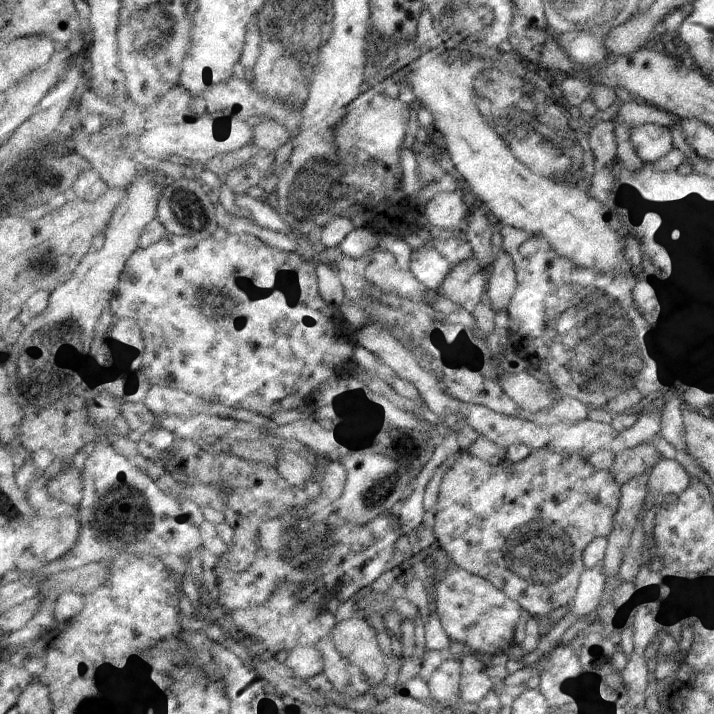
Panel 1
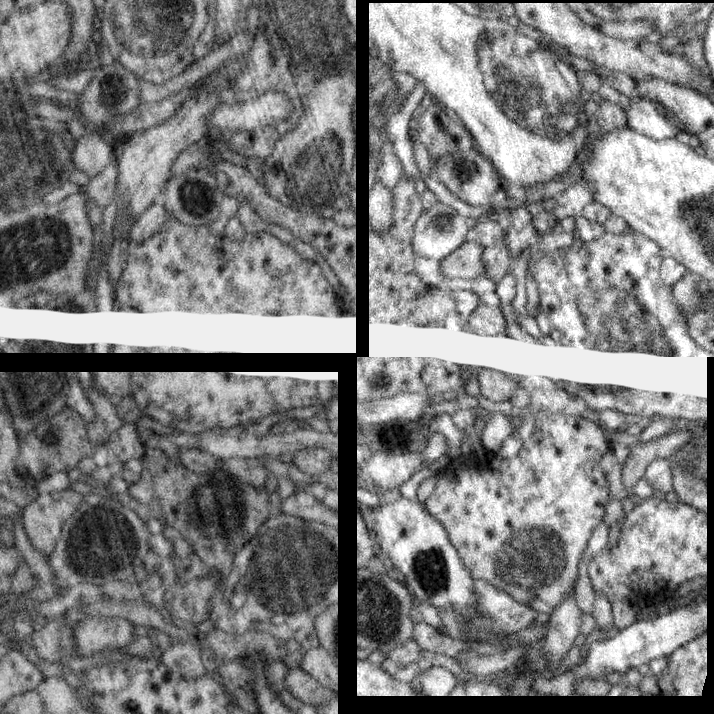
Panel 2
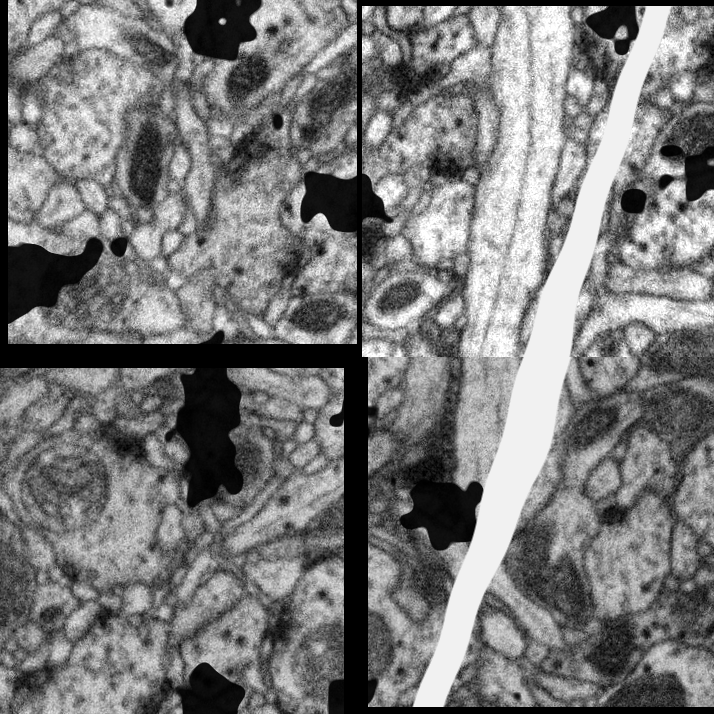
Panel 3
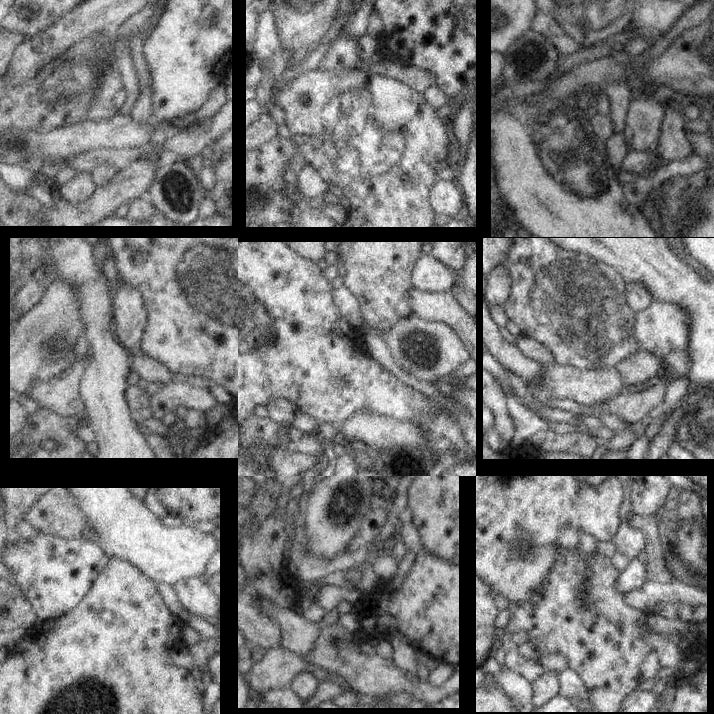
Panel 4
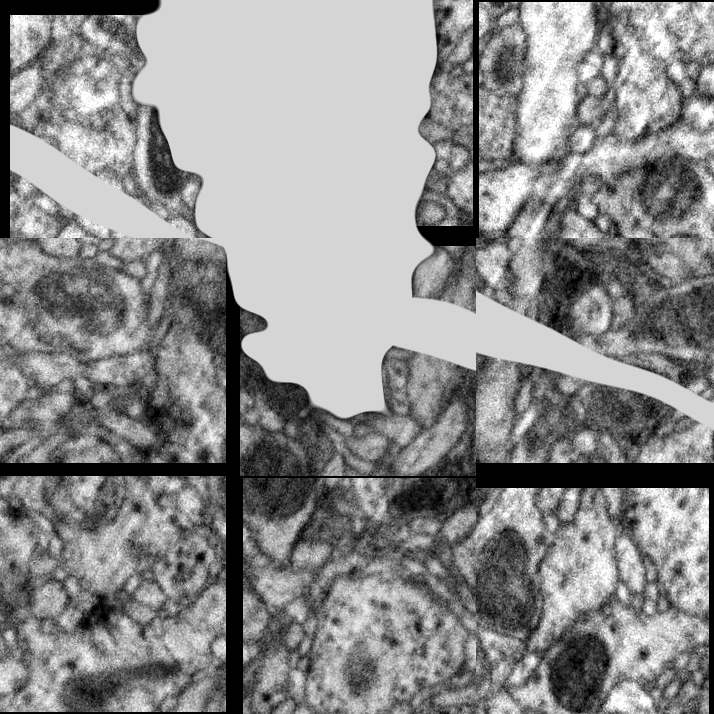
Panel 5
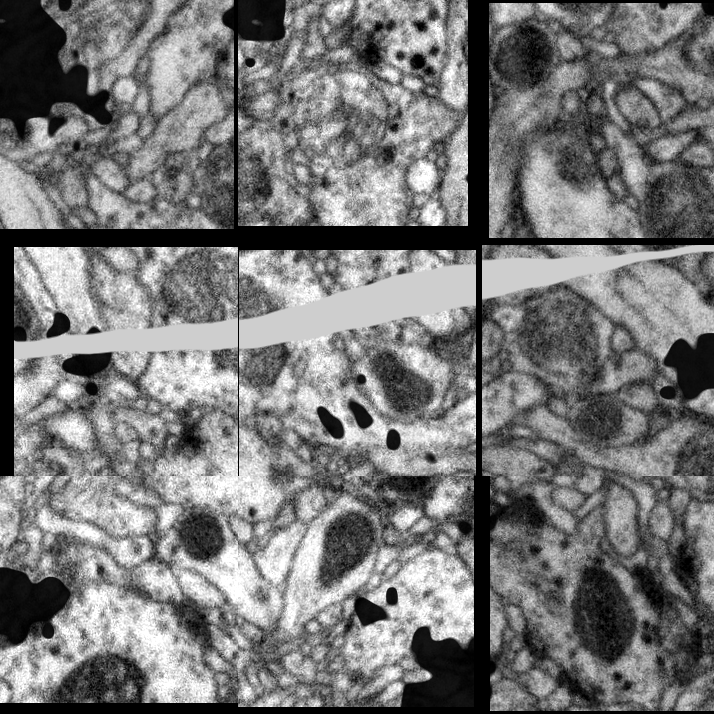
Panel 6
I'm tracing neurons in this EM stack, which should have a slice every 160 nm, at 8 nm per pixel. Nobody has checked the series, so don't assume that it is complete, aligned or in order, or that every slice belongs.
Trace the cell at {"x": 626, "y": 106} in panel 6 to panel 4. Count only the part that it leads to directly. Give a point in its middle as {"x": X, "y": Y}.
{"x": 644, "y": 128}

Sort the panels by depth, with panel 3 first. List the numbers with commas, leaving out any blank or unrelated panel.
3, 5, 6, 4, 1, 2

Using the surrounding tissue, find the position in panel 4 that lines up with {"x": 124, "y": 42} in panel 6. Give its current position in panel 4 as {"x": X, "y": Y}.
{"x": 122, "y": 54}

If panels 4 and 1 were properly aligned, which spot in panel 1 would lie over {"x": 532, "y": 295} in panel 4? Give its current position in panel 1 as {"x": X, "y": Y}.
{"x": 526, "y": 313}

